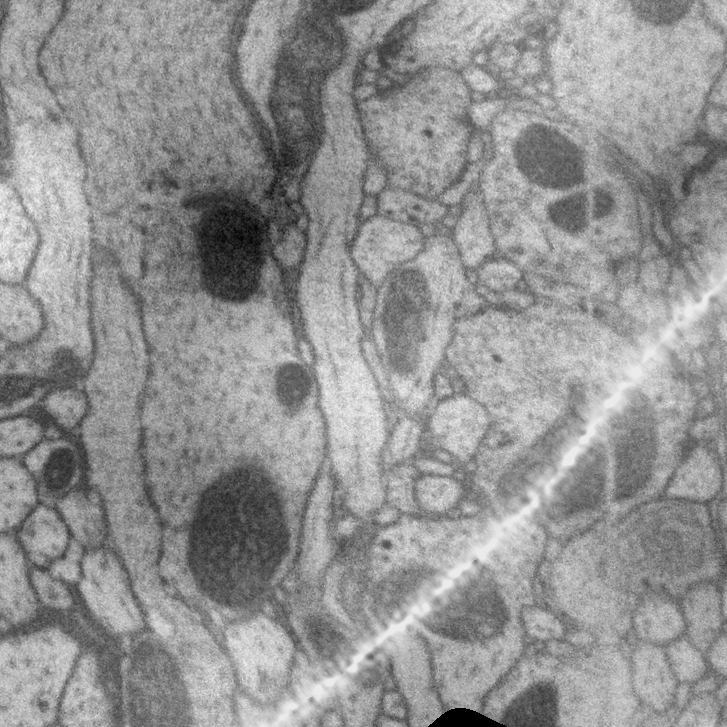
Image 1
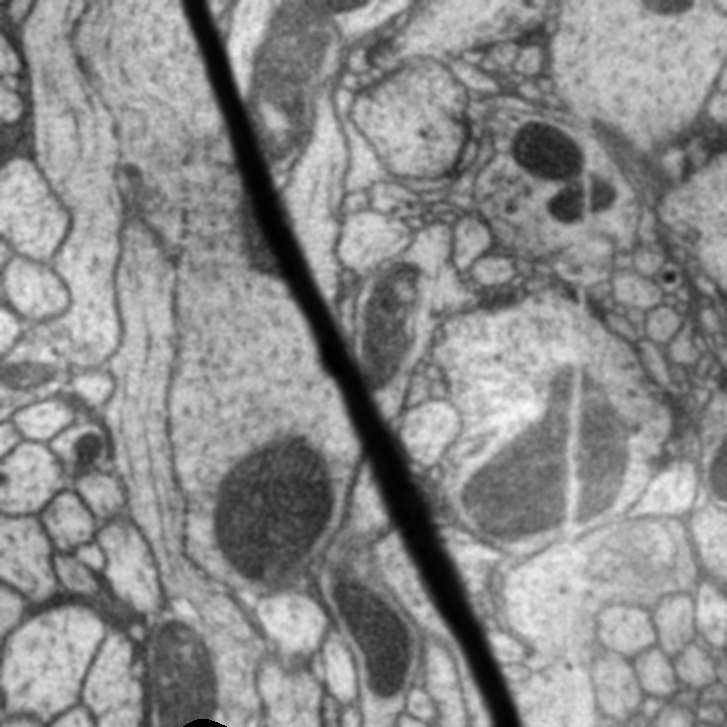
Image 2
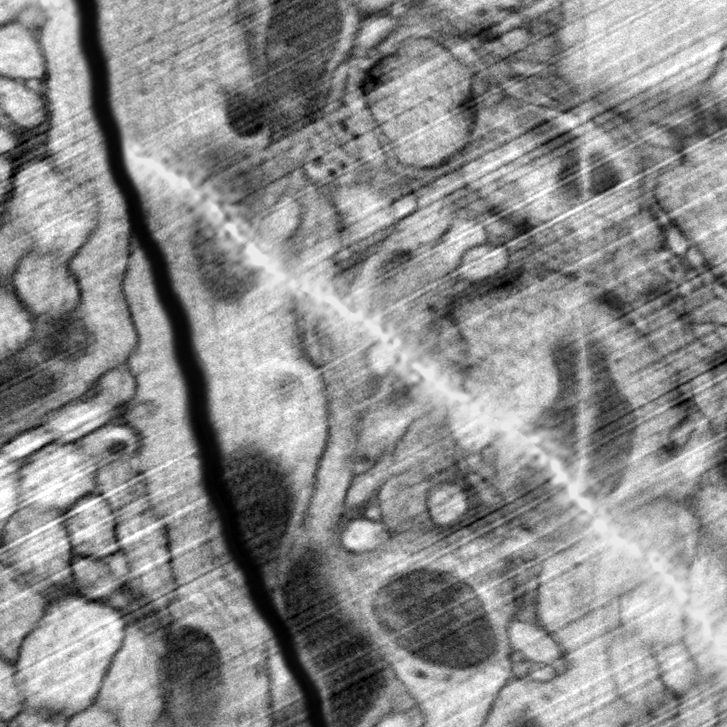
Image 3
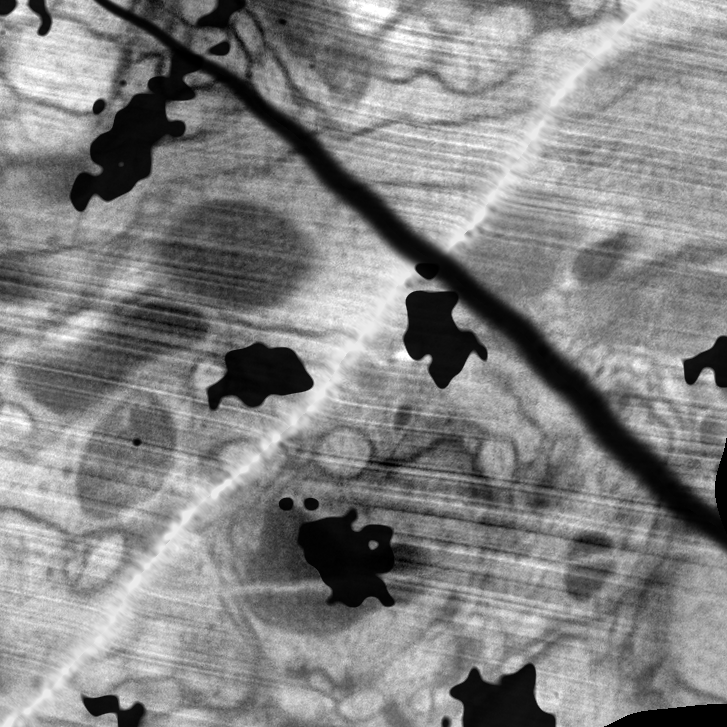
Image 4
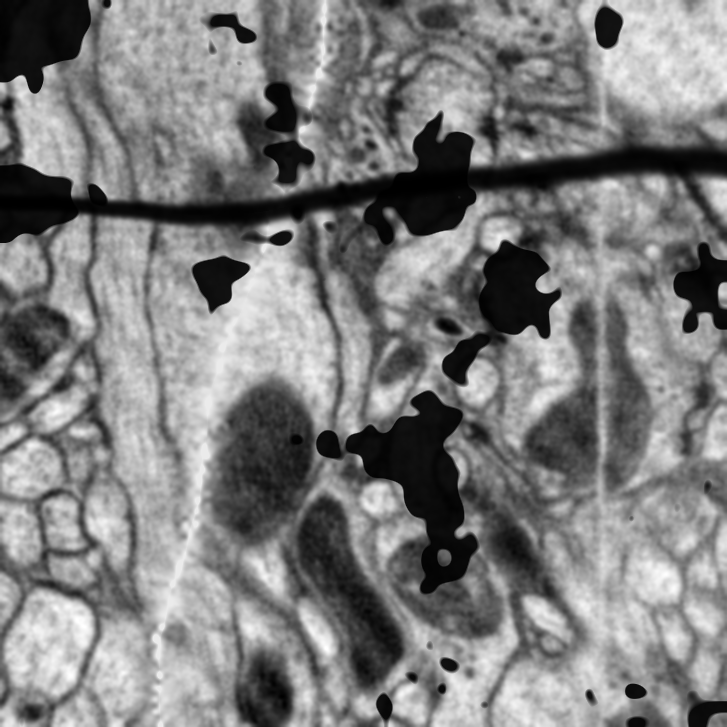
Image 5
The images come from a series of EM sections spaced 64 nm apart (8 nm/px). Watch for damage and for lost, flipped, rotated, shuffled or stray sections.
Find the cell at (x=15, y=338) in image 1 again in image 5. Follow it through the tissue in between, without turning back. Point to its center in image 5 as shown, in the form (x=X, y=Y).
(x=19, y=259)

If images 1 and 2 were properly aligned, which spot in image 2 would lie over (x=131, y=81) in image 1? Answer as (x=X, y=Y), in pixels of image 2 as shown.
(x=168, y=60)

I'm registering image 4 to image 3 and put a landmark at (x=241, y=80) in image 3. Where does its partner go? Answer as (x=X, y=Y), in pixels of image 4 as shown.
(x=629, y=252)

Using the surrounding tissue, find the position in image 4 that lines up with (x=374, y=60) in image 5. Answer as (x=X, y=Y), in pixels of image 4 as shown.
(x=667, y=372)

